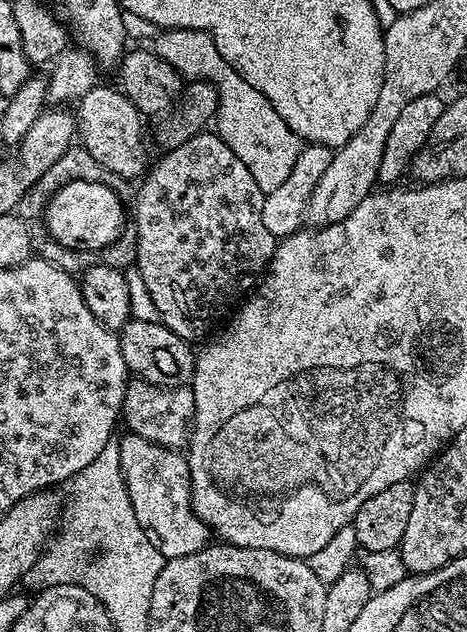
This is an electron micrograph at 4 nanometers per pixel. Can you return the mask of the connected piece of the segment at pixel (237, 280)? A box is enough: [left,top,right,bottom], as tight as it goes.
[133,129,277,341]

